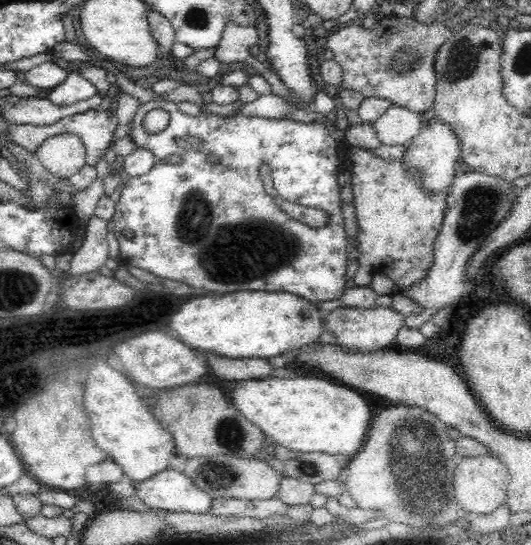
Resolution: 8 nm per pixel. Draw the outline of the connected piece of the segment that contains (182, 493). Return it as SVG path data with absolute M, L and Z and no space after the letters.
M166 468L133 484L144 507L172 513L206 514L211 497L200 491L182 472Z

